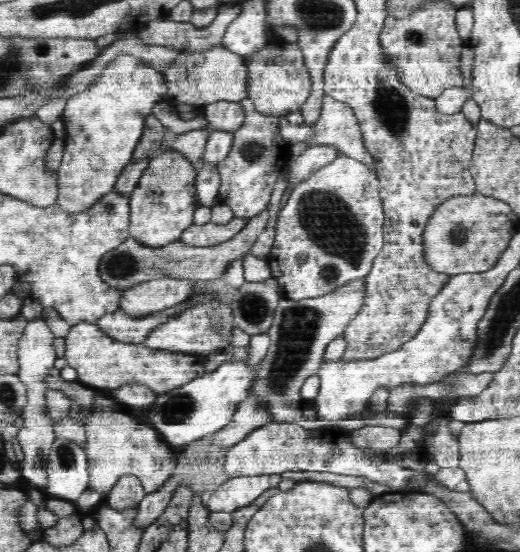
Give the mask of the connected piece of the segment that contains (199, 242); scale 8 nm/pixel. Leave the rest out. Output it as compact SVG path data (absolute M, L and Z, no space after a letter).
M235 218L227 224L214 224L210 221L203 225L192 225L180 235L179 241L196 247L216 245L238 234L247 224L247 220L249 219Z

